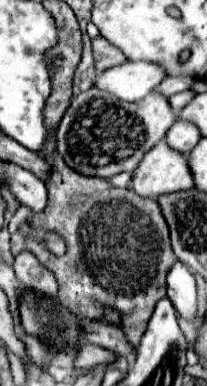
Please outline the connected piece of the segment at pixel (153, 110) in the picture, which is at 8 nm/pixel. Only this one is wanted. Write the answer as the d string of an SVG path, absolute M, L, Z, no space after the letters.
M92 86L72 98L56 132L58 154L72 170L84 176L108 178L120 172L132 172L140 158L164 138L174 122L176 114L160 94L148 94L138 102L124 102Z

